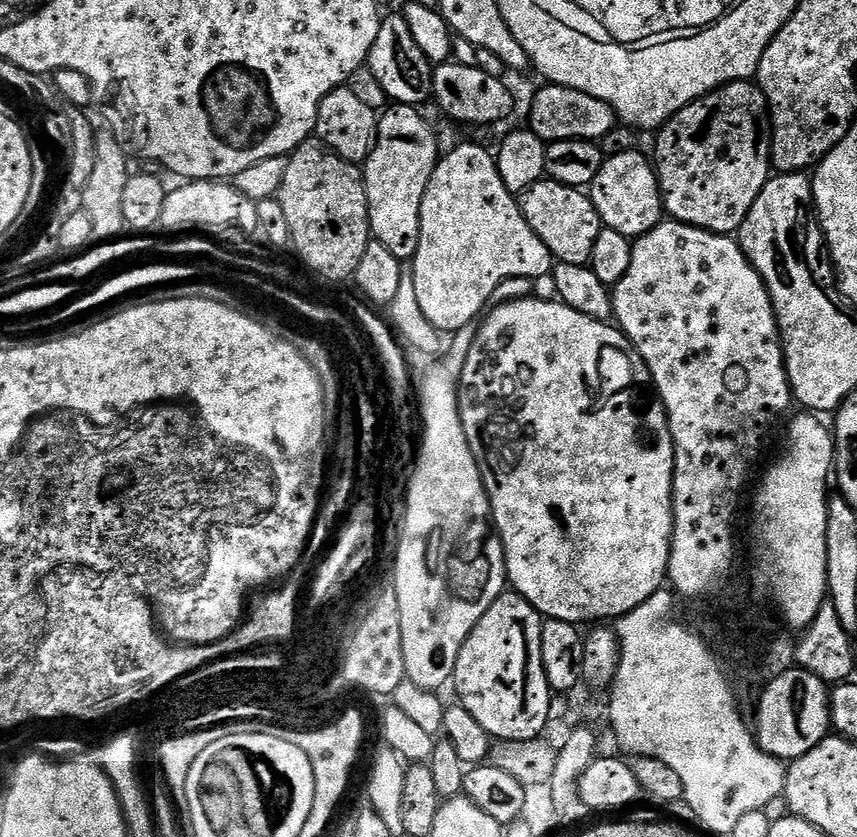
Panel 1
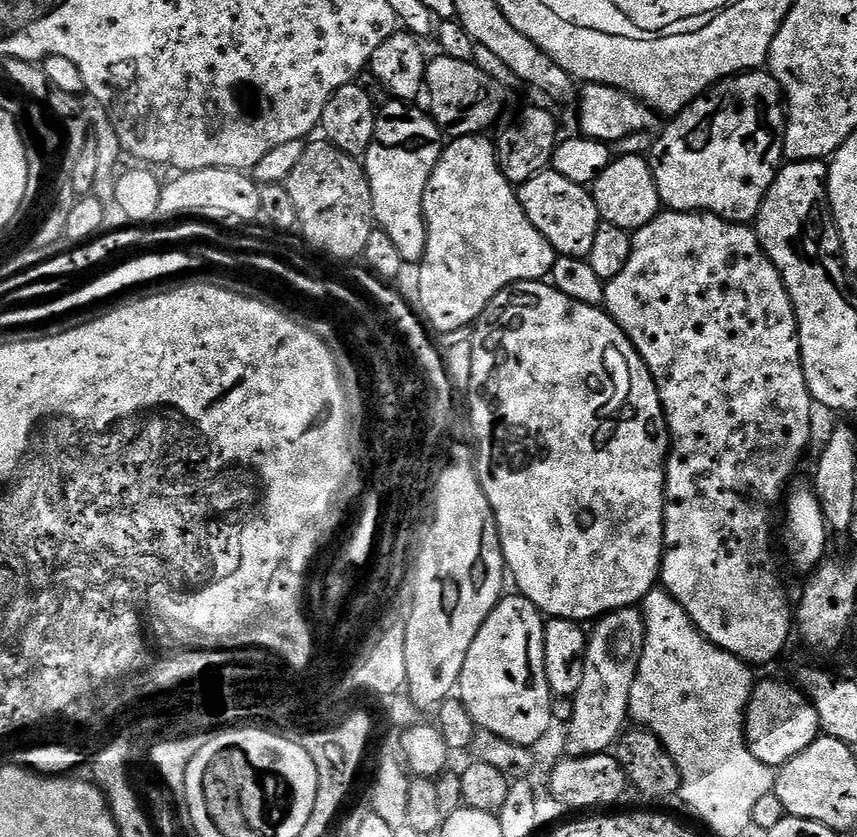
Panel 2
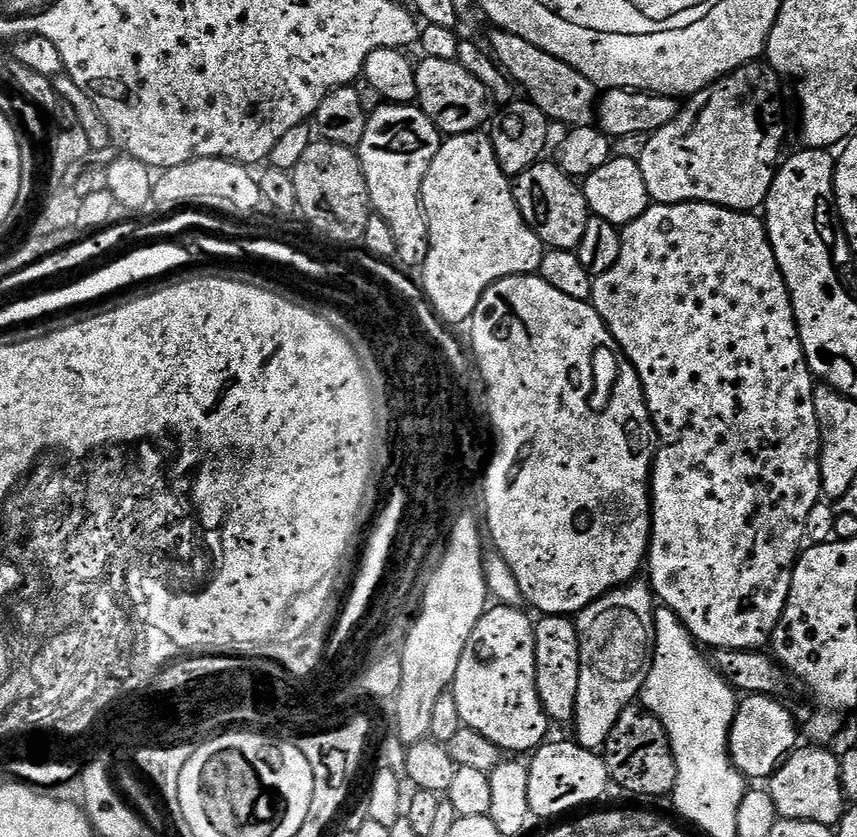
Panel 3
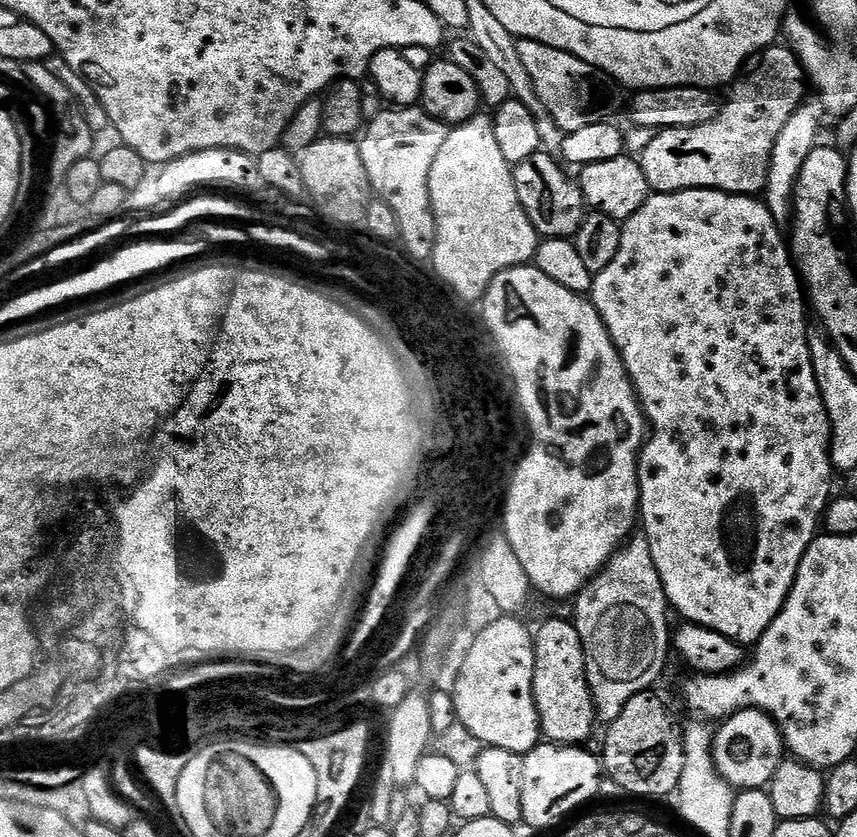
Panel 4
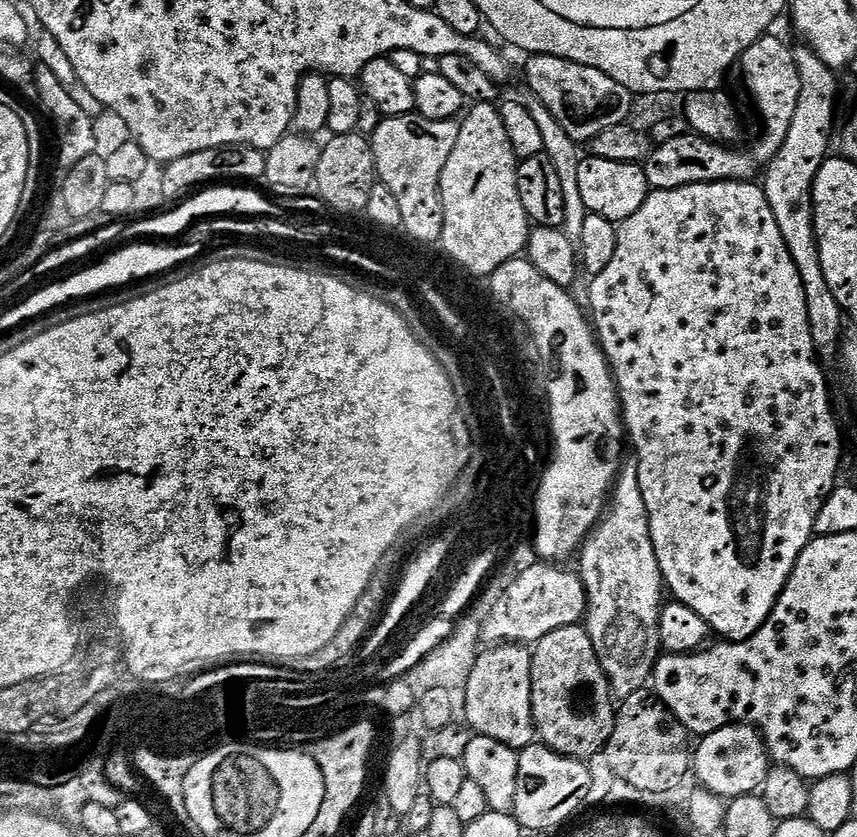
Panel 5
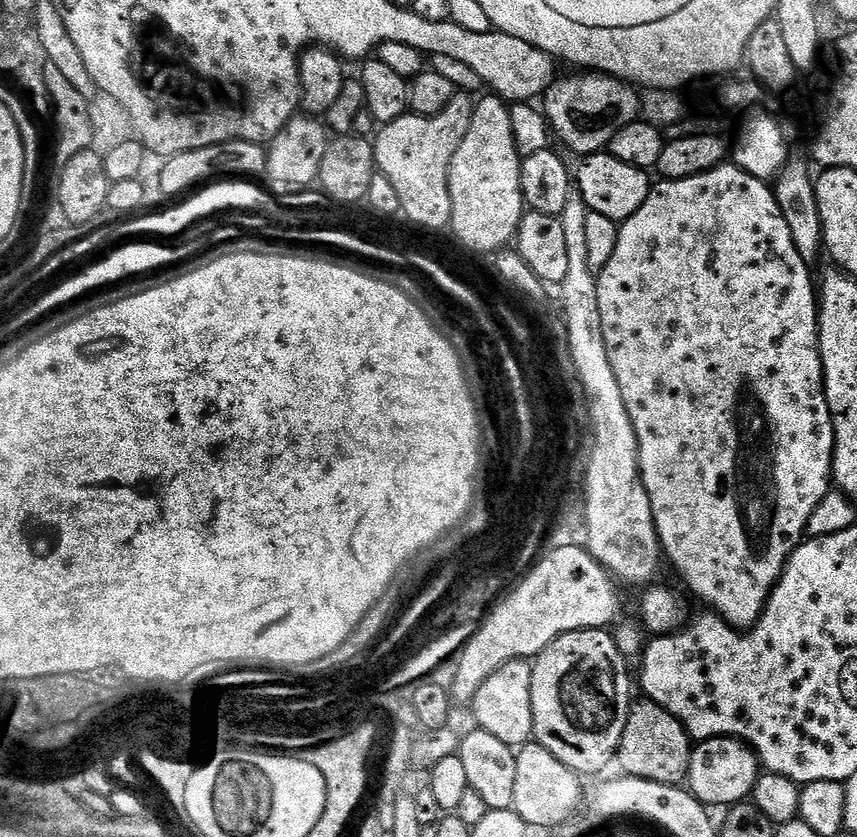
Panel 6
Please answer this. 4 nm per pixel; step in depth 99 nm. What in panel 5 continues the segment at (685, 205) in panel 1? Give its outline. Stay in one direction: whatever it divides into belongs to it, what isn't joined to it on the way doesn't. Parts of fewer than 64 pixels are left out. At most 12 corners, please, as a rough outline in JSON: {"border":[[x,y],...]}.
{"border":[[773,34],[738,68],[764,119],[752,152],[685,134],[653,147],[649,189],[755,181],[786,142],[802,78]]}

